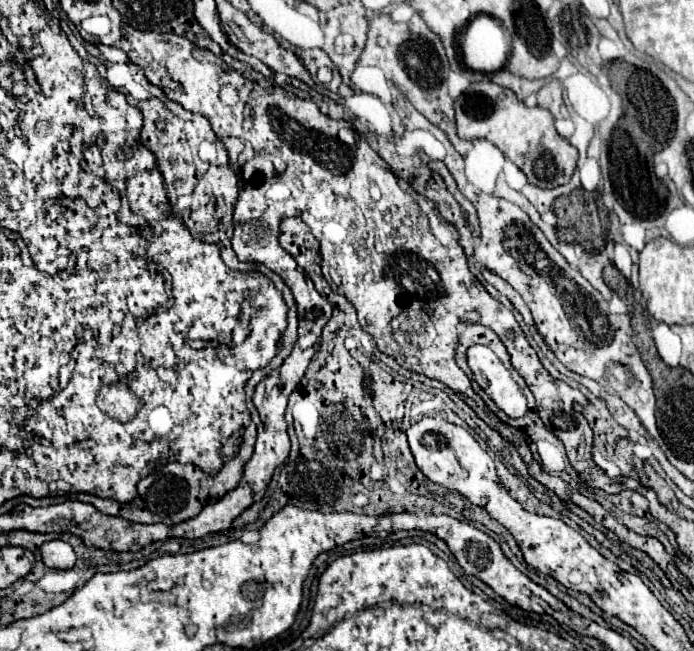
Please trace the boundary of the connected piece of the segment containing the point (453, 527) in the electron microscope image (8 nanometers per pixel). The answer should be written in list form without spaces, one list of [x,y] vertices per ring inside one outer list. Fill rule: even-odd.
[[[392,514],[388,516],[390,520],[390,532],[396,530],[424,530],[424,532],[432,532],[438,538],[442,538],[448,548],[452,550],[454,558],[458,560],[458,564],[464,568],[466,574],[470,576],[478,576],[482,582],[486,582],[498,596],[502,596],[506,602],[526,610],[526,612],[536,612],[536,614],[548,614],[554,616],[558,622],[566,622],[572,618],[572,612],[558,600],[554,598],[546,588],[534,584],[528,576],[524,576],[520,570],[516,570],[516,566],[502,554],[500,546],[484,532],[476,530],[474,526],[460,522],[452,516],[416,516],[416,514]]]

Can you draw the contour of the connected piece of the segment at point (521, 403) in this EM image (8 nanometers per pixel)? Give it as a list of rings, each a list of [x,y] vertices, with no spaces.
[[[474,344],[466,352],[468,366],[478,386],[504,410],[510,418],[520,418],[528,412],[528,404],[518,384],[512,380],[498,356],[482,344]]]

